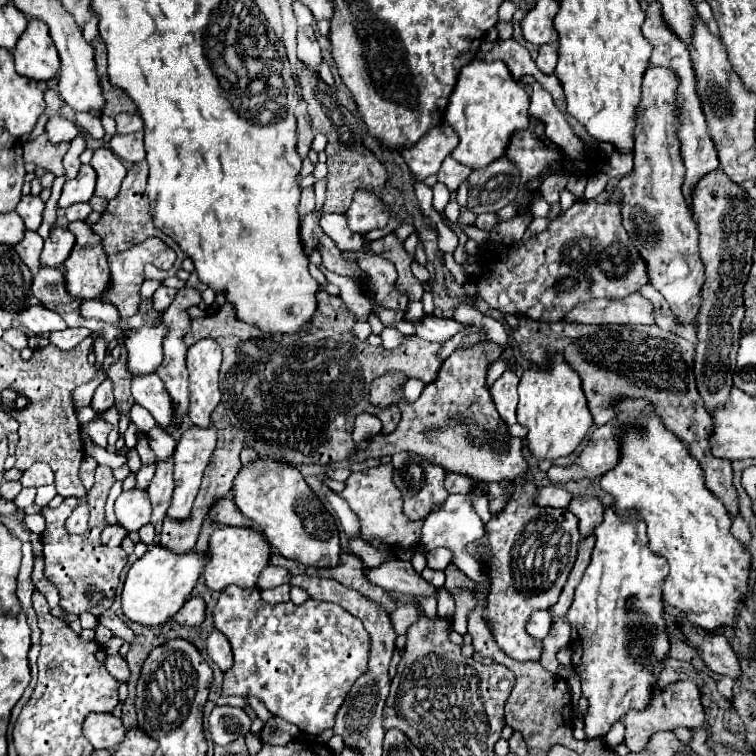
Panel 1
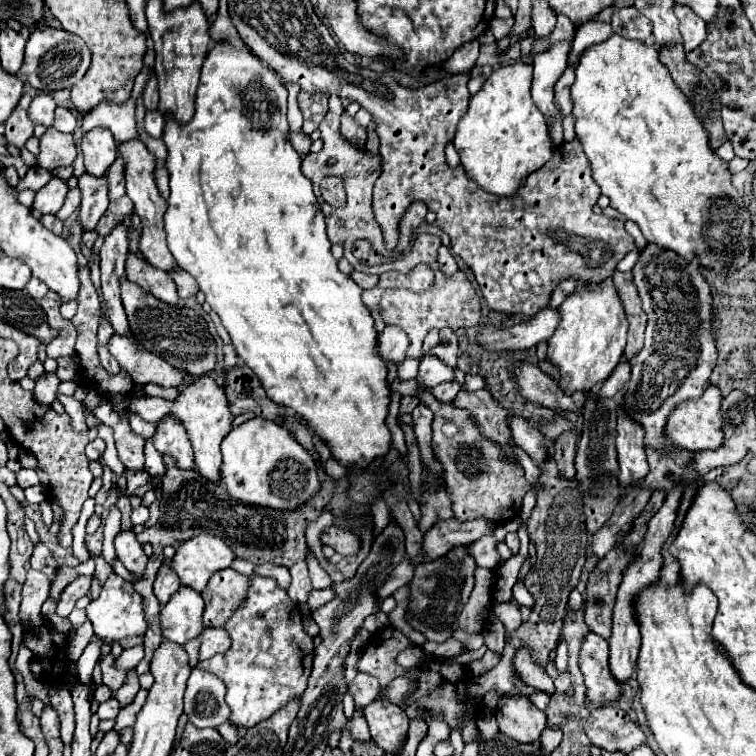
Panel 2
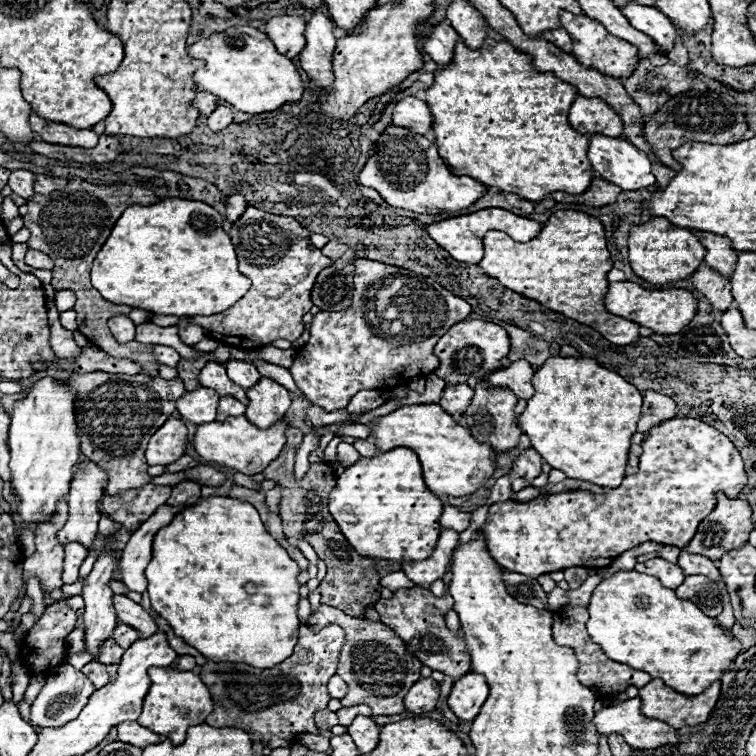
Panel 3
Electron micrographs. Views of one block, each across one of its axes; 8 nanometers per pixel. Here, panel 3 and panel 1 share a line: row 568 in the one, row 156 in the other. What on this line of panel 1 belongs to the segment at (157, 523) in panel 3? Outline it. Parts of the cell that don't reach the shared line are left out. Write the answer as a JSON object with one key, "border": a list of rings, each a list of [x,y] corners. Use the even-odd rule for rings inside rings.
{"border":[[[134,132],[134,134],[126,134],[126,136],[115,134],[110,140],[110,148],[120,160],[126,160],[130,164],[140,162],[146,158],[144,132]]]}

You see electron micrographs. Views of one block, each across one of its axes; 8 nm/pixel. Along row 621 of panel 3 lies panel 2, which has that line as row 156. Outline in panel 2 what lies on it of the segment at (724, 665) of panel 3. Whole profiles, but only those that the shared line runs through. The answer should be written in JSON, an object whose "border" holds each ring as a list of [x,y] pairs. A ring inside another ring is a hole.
{"border":[[[612,34],[608,40],[586,48],[580,56],[578,66],[576,66],[576,80],[570,88],[570,96],[572,96],[572,102],[574,102],[572,116],[576,118],[576,136],[578,136],[588,160],[590,160],[594,182],[600,186],[602,194],[606,194],[610,198],[612,208],[616,208],[620,214],[624,214],[626,218],[630,218],[638,224],[638,228],[642,230],[642,234],[648,242],[654,242],[654,244],[658,244],[662,248],[668,248],[668,250],[676,250],[686,260],[692,260],[694,256],[698,256],[702,266],[708,266],[708,268],[712,268],[714,272],[720,272],[720,274],[728,274],[732,270],[738,270],[750,260],[750,254],[752,254],[750,214],[748,214],[738,190],[730,182],[730,172],[728,172],[726,162],[722,162],[712,150],[708,150],[708,134],[706,134],[704,126],[700,124],[700,120],[696,118],[688,98],[674,86],[674,80],[670,78],[670,72],[666,70],[666,66],[658,58],[658,48],[656,46],[648,46],[640,40],[626,40],[618,34]]]}

